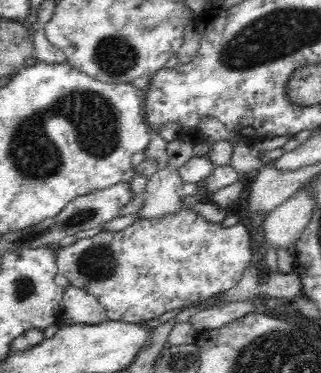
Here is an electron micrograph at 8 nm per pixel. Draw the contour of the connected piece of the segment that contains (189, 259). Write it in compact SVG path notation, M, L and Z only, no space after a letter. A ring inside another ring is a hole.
M181 209L157 218L136 219L120 231L101 231L67 247L57 245L55 253L58 272L72 286L85 290L97 299L109 320L137 324L231 290L241 280L253 256L251 235L245 225L238 222L225 228L220 223L212 223L193 209Z

